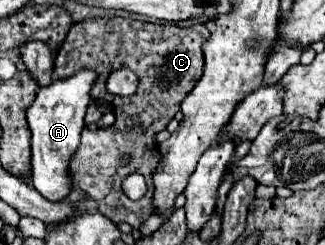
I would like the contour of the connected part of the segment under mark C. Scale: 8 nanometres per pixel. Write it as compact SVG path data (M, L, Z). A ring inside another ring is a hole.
M121 17L85 19L71 27L67 41L55 55L55 79L67 79L67 75L75 75L77 69L93 69L97 79L93 83L91 97L95 101L109 103L113 109L113 127L83 131L79 151L71 163L73 183L95 199L99 203L99 211L113 223L125 221L133 229L139 229L141 221L153 213L153 171L161 161L155 133L167 127L167 123L179 111L181 101L201 79L201 45L207 41L207 37L209 29L201 23L182 28L141 21L121 23ZM143 29L149 29L149 33ZM117 67L127 67L139 77L139 87L131 97L117 97L105 89L109 73ZM131 173L141 173L147 181L147 193L139 201L131 201L121 189L121 181Z

